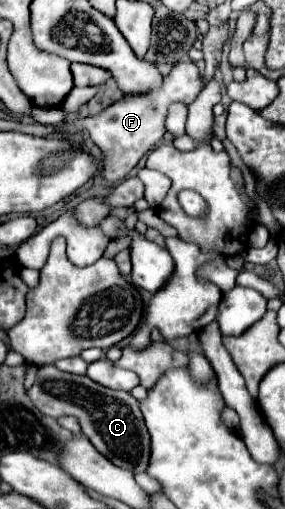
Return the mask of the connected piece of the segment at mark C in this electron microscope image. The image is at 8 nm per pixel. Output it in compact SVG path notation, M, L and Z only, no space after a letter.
M51 365L39 369L37 381L31 389L27 389L27 395L33 405L49 417L59 419L63 415L75 415L81 423L83 433L95 445L95 449L117 467L131 473L145 471L149 463L149 433L139 411L139 401L131 393L105 389L99 383L91 381L87 375L63 373Z

